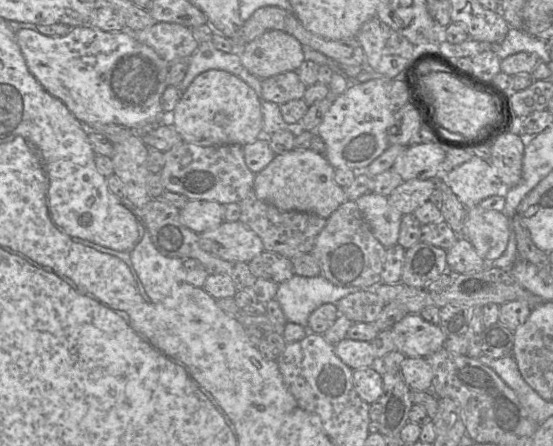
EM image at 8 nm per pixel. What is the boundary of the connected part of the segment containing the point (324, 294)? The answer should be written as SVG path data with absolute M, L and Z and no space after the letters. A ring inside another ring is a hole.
M294 275L279 284L275 299L280 304L286 321L307 328L310 315L320 306L336 304L349 294L368 291L375 293L376 286L341 287L325 277L303 277Z

